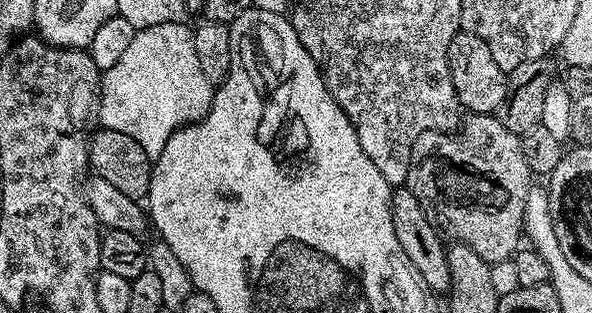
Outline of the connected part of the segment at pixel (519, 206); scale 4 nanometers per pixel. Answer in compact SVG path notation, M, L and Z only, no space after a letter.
M492 114L469 115L455 132L422 134L418 142L414 142L406 181L406 187L412 191L414 198L418 198L418 202L422 202L422 210L426 210L426 218L430 218L437 232L449 241L470 246L478 258L490 265L511 260L517 255L516 247L524 232L526 194L533 184L534 173L526 166L520 136L506 130L500 119Z

